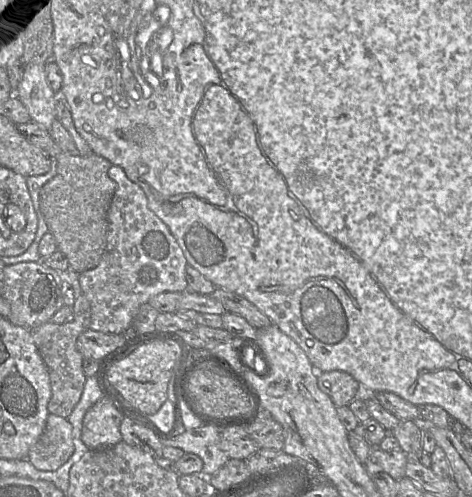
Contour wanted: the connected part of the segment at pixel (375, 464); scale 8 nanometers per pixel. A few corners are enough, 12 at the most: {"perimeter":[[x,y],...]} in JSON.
{"perimeter":[[374,447],[364,465],[371,476],[405,477],[408,454]]}

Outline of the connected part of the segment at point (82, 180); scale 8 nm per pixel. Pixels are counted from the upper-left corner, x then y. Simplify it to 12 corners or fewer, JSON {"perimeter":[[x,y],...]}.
{"perimeter":[[56,157],[39,191],[45,223],[80,274],[107,243],[112,163]]}

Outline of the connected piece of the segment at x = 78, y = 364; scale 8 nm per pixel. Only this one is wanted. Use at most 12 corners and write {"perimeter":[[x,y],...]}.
{"perimeter":[[75,299],[72,321],[29,330],[49,372],[48,412],[66,419],[87,379],[77,339],[90,302]]}

